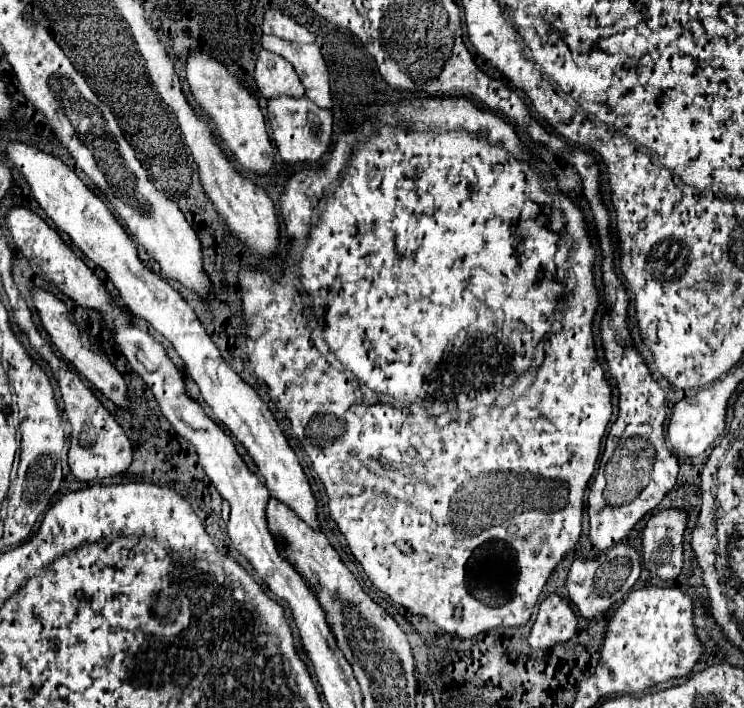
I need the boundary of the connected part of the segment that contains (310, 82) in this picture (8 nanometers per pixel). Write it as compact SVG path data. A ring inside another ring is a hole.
M263 35L261 47L283 57L285 61L289 61L295 67L295 71L305 87L305 95L313 103L317 103L319 107L327 107L327 109L333 107L331 91L329 91L329 71L327 71L321 51L315 43L295 45L295 43L283 41L279 37Z

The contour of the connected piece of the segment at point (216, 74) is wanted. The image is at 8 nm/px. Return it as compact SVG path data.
M191 49L187 55L185 65L187 81L191 85L191 93L199 107L213 119L217 135L223 139L223 143L233 151L235 161L257 175L267 175L273 171L273 145L267 135L265 119L259 109L259 103L255 97L227 71L223 63L213 59L209 53Z

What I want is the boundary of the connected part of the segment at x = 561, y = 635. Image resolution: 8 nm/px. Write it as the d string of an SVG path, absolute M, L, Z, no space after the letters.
M557 593L547 595L541 605L537 619L533 623L529 645L533 649L549 649L557 643L569 641L577 631L577 615L571 609L571 603Z

